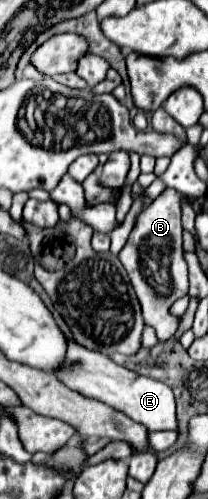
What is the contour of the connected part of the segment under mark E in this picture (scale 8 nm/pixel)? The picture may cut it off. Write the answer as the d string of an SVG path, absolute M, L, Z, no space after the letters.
M69 339L67 353L65 353L65 365L55 371L57 379L71 387L73 391L81 391L83 395L89 395L93 399L101 399L103 403L109 403L111 407L117 407L117 411L125 413L129 419L145 425L149 431L165 431L165 429L177 429L175 419L175 397L173 391L161 381L141 377L121 365L117 365L111 357L89 351L75 341Z

